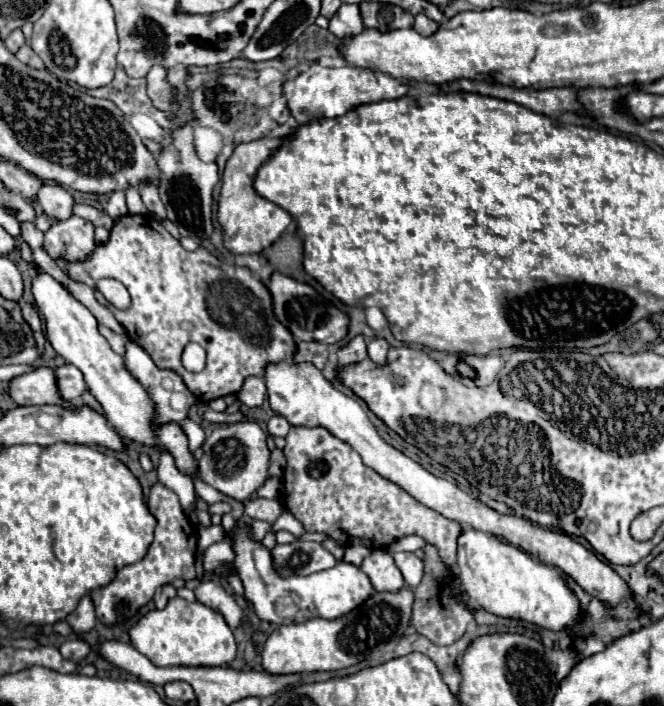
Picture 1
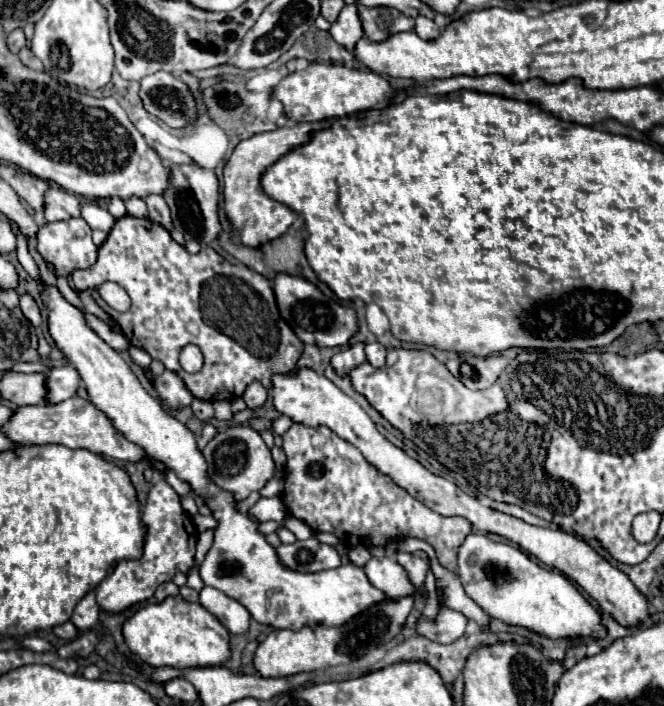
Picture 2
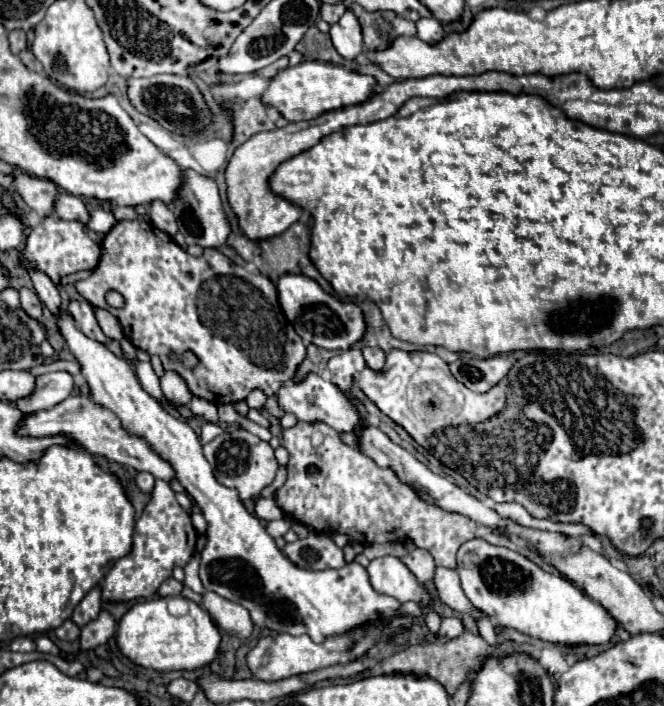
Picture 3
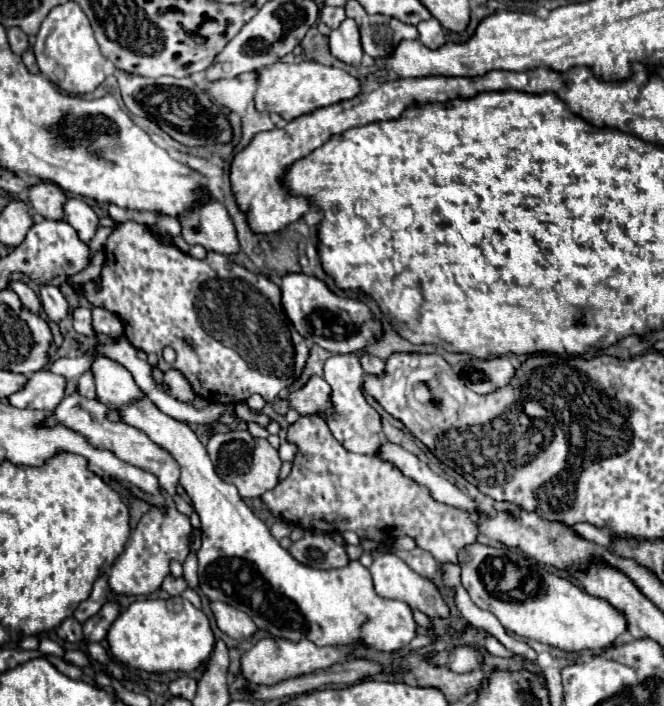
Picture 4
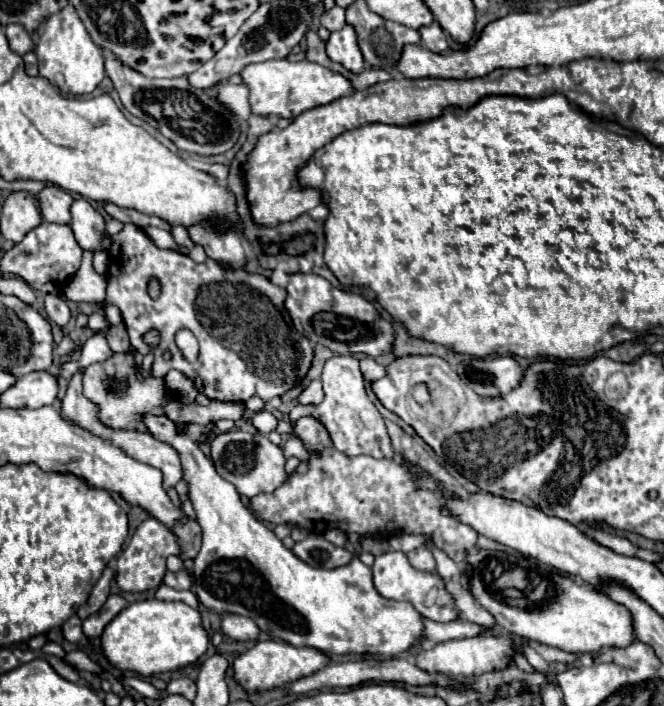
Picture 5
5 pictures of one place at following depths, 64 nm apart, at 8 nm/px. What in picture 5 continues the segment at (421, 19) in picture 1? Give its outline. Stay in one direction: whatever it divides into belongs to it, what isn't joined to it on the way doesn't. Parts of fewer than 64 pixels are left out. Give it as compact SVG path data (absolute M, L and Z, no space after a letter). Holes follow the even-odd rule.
M432 22L430 26L420 28L420 36L422 36L422 46L428 48L430 52L436 52L436 54L448 52L448 38L438 22Z

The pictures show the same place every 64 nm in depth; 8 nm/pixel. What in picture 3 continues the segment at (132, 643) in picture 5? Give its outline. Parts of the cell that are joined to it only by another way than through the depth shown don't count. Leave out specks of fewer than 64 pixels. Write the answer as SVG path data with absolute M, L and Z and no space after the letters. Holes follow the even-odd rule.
M156 598L146 602L136 602L118 622L116 632L116 646L134 664L158 670L158 672L170 672L170 670L198 670L208 666L218 654L220 654L220 630L214 626L210 614L194 604L188 602L190 610L184 616L172 616L166 608L168 598Z

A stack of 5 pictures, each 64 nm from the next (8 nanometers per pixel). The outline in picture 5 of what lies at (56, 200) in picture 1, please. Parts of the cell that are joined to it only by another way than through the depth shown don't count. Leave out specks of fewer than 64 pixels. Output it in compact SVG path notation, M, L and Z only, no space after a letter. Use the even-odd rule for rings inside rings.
M84 198L76 200L70 210L72 210L70 228L74 230L74 236L80 248L92 250L92 252L108 250L108 244L112 244L112 238L106 232L104 216L98 210L94 210Z

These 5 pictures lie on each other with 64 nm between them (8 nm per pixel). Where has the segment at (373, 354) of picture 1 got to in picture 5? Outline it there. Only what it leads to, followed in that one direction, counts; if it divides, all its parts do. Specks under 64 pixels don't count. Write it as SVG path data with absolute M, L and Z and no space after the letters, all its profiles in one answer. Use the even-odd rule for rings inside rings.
M362 358L362 360L360 360L360 370L362 370L366 382L380 380L380 378L386 374L386 368L380 366L380 364L378 364L376 360L372 360L372 358Z

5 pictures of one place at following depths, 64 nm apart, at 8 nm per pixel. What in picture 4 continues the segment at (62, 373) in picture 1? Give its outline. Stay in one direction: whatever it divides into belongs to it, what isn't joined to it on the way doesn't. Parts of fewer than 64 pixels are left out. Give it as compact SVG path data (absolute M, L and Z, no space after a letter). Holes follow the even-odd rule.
M40 370L28 376L28 382L20 392L8 396L8 402L14 408L32 408L32 410L52 410L64 398L66 380L50 370Z

